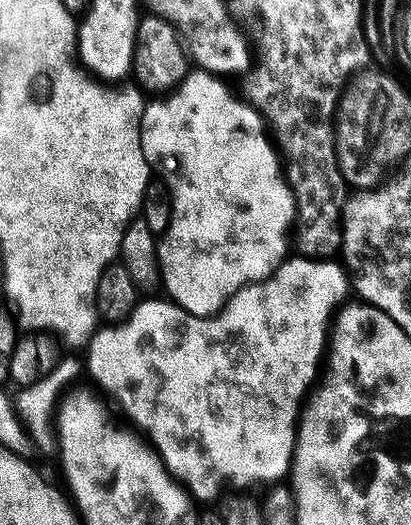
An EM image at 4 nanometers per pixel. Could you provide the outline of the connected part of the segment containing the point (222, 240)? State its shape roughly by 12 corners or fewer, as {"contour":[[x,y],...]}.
{"contour":[[189,69],[144,107],[163,293],[217,314],[289,257],[296,197],[251,102]]}

